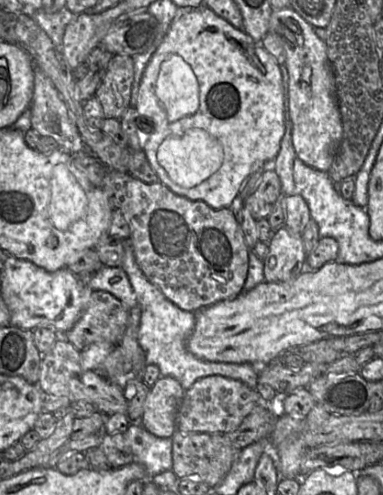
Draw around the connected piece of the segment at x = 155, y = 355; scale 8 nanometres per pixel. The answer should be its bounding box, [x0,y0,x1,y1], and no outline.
[88,239,259,391]

